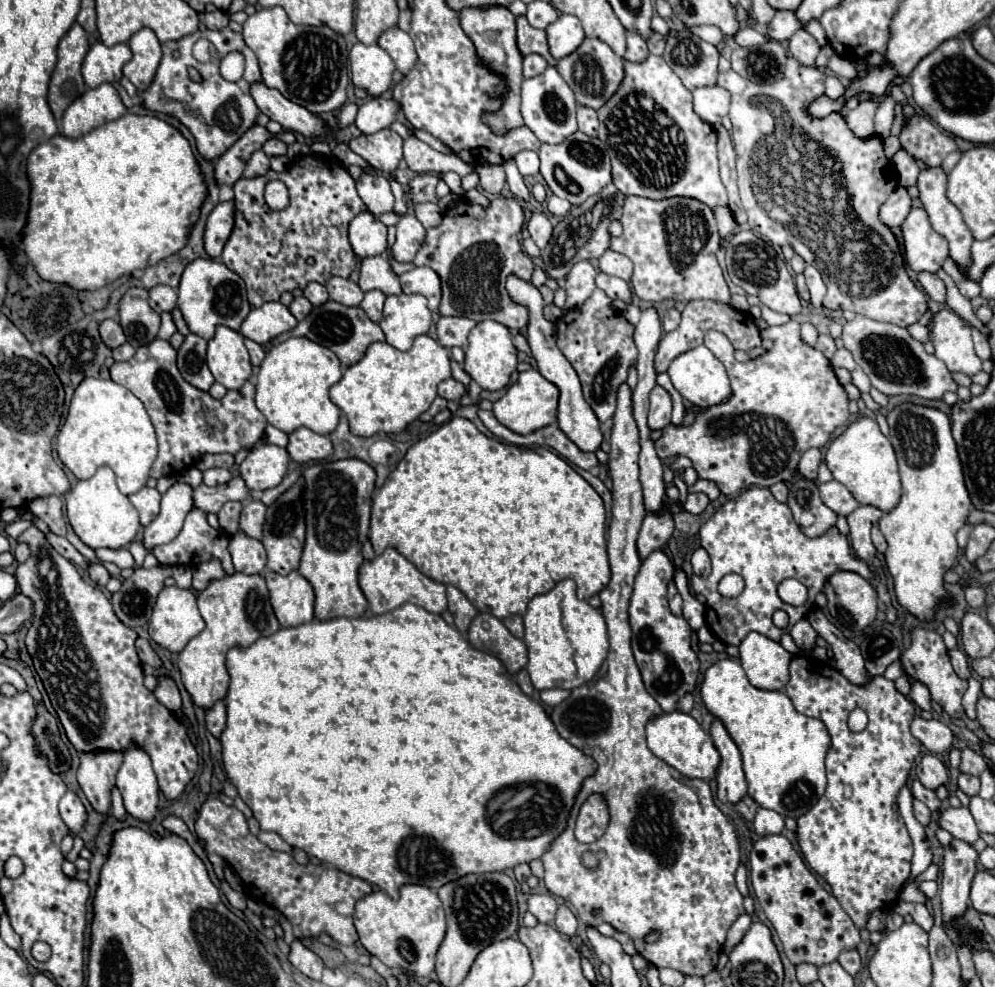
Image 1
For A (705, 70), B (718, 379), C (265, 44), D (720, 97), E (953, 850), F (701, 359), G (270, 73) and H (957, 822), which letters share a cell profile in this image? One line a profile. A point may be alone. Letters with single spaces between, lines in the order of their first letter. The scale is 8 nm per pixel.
A
B F
C G
D
E
H

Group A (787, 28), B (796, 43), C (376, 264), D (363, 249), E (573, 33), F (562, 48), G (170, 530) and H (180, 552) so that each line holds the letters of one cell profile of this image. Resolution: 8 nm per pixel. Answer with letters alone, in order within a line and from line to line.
A
B
C
D
E F
G
H

